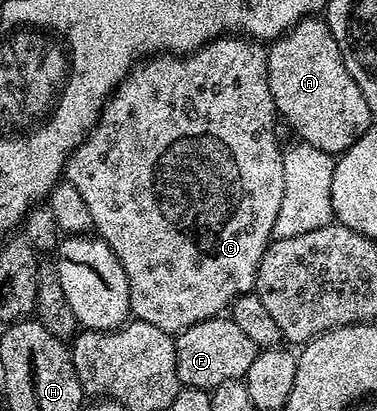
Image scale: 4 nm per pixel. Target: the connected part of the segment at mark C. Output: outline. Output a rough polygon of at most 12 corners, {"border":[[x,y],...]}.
{"border":[[268,52],[132,67],[66,180],[133,319],[256,289],[282,208]]}

